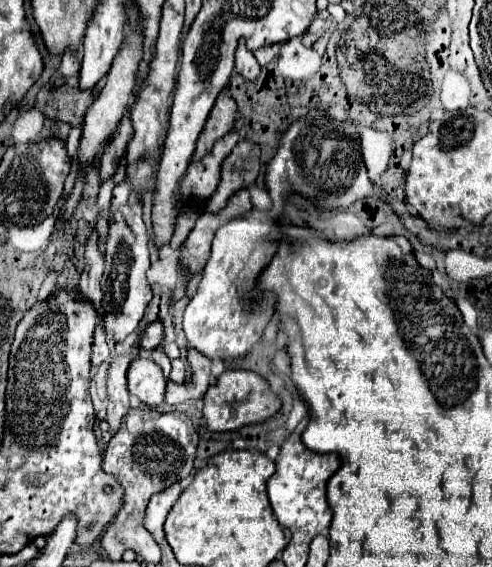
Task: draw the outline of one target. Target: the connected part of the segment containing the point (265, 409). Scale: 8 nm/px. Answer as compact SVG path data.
M225 370L219 376L217 384L205 392L203 400L205 400L203 416L211 432L227 432L249 424L261 424L273 414L277 414L281 408L281 400L269 388L269 382L251 370Z

